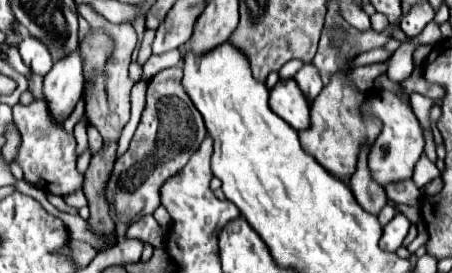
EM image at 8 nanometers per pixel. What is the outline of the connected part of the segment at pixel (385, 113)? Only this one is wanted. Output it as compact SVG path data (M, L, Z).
M381 90L381 92L373 92L369 96L369 100L365 102L365 110L383 122L383 130L381 130L379 138L375 140L375 146L371 146L371 152L369 152L371 178L383 188L391 182L409 180L413 176L415 162L423 154L423 146L425 146L423 128L419 126L419 120L411 110L409 100L405 100L403 96L399 96L395 92Z

